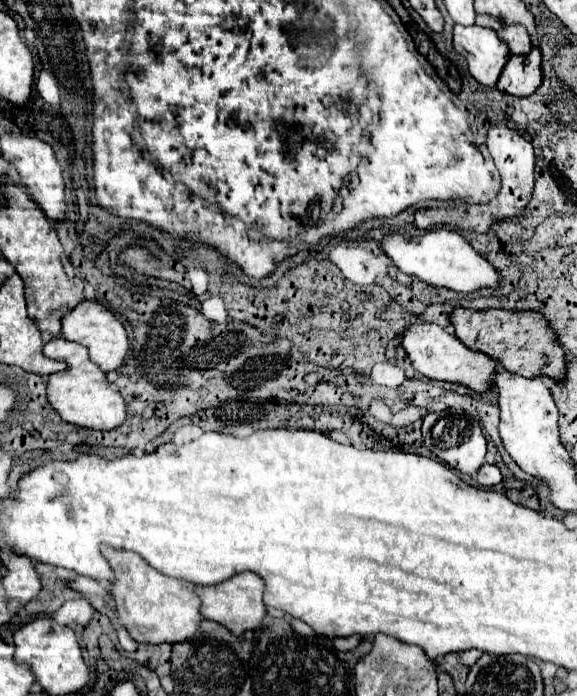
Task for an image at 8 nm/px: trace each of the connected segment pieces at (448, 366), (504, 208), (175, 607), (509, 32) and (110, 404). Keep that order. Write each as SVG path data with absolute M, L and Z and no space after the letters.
M418 322L412 324L402 332L402 348L406 350L408 358L412 360L412 366L426 378L432 380L446 380L446 382L460 382L472 390L484 392L494 380L494 370L496 370L496 360L490 356L468 350L454 334L450 334L446 328L428 324L428 322Z
M492 126L488 130L488 138L486 138L486 146L494 158L494 164L500 172L502 178L502 186L500 192L496 194L496 220L502 220L506 216L516 216L528 202L532 196L532 188L534 188L534 150L532 144L520 136L516 130L508 128L508 126Z
M102 548L102 554L110 562L116 572L116 580L112 584L112 594L116 598L118 620L126 626L136 642L144 644L178 644L192 640L200 632L200 622L204 620L200 614L202 600L196 596L196 590L190 582L166 576L150 564L146 564L134 552L116 552L112 548Z
M478 14L476 24L494 28L496 34L508 44L510 54L528 54L532 48L530 34L526 32L526 28L522 28L522 24L502 24L502 20L494 20L494 16L486 14Z
M58 338L44 346L44 354L52 360L68 364L64 372L48 376L48 402L64 422L92 430L114 430L122 422L126 422L126 402L122 394L112 388L112 384L106 380L106 374L90 360L86 348Z

